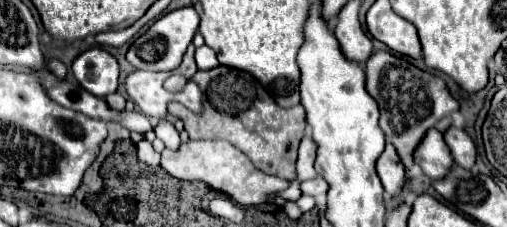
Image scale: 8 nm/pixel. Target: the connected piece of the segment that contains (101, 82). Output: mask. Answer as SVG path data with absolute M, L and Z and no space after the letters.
M89 48L73 60L73 74L77 82L91 94L105 98L117 90L119 64L103 48Z

